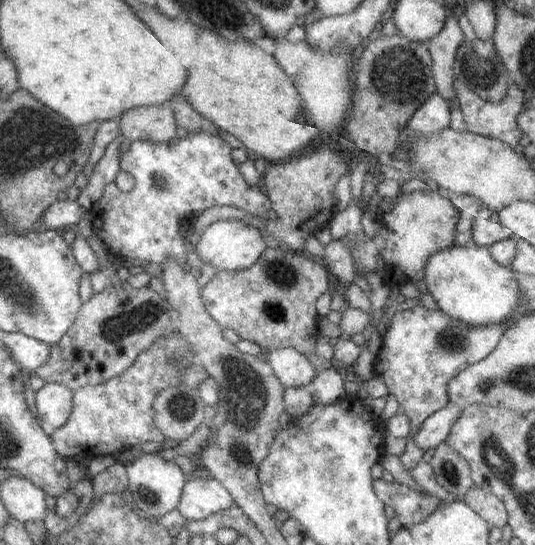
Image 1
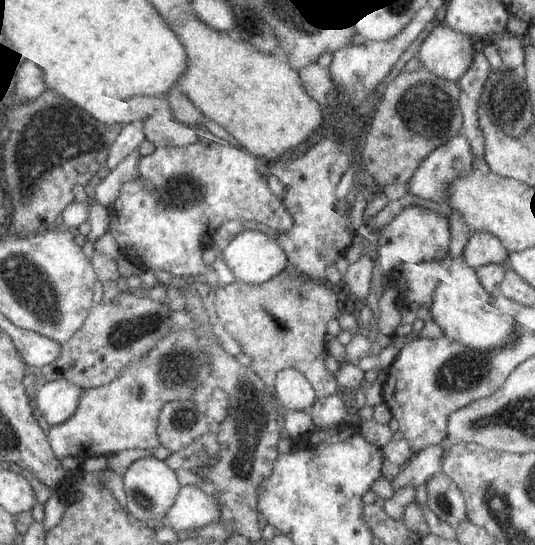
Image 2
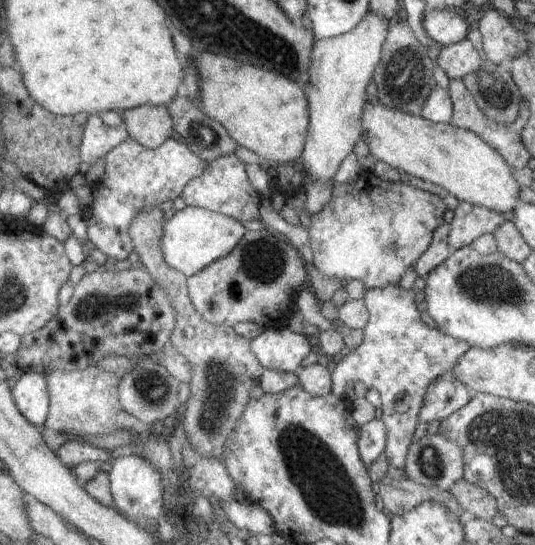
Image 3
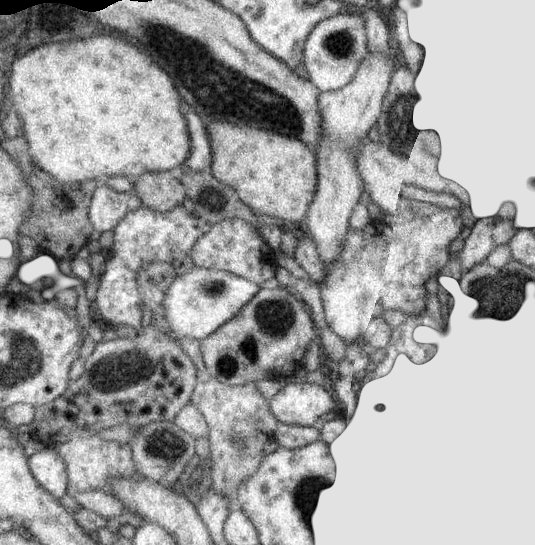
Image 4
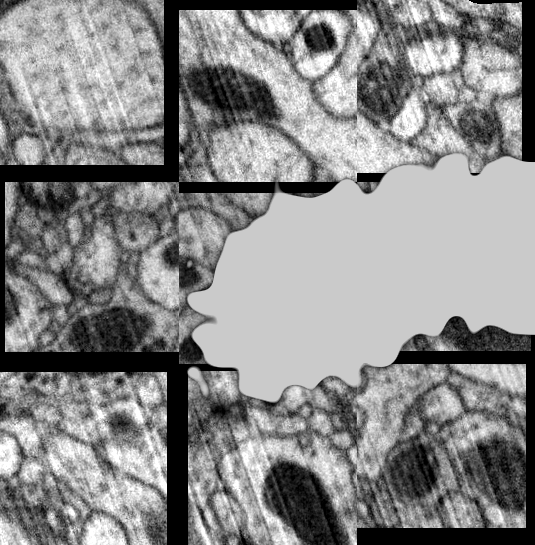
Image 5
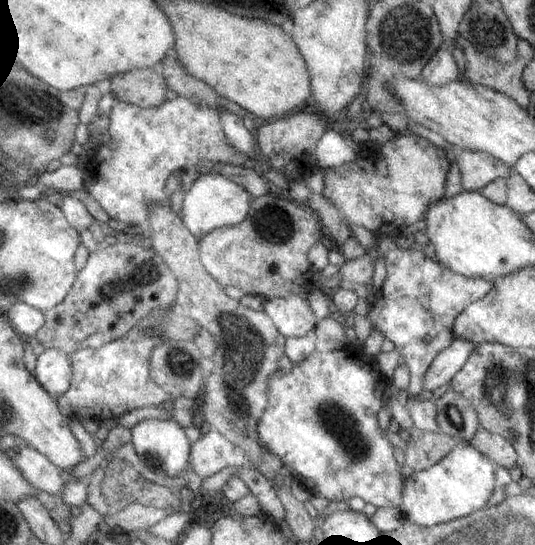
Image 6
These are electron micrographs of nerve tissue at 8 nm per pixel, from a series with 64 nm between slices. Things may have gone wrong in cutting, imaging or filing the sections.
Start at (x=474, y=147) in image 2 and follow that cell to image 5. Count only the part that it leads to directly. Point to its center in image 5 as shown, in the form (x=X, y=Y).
(x=440, y=90)

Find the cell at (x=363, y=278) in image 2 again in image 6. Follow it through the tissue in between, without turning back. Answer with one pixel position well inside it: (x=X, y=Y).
(x=327, y=213)

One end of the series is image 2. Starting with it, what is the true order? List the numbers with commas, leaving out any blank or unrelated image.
2, 1, 6, 3, 4, 5

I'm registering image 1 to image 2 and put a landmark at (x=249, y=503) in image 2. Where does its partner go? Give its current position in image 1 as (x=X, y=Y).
(x=257, y=488)

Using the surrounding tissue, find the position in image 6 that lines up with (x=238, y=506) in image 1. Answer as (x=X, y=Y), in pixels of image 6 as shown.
(x=247, y=461)

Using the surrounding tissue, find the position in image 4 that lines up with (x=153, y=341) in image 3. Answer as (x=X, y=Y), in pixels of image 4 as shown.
(x=172, y=405)

